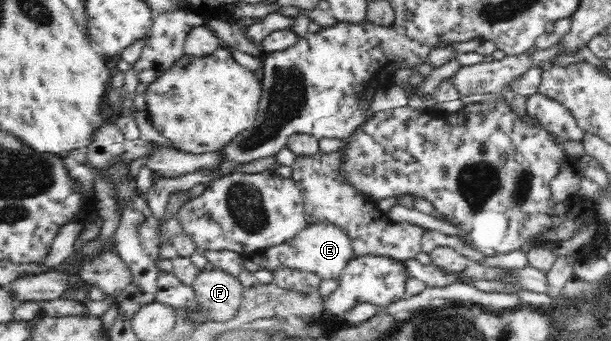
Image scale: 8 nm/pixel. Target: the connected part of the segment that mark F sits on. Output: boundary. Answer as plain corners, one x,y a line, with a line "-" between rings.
208,267
198,271
191,285
202,313
195,317
193,311
182,309
188,320
198,324
206,320
229,321
236,315
244,293
244,286
236,276

